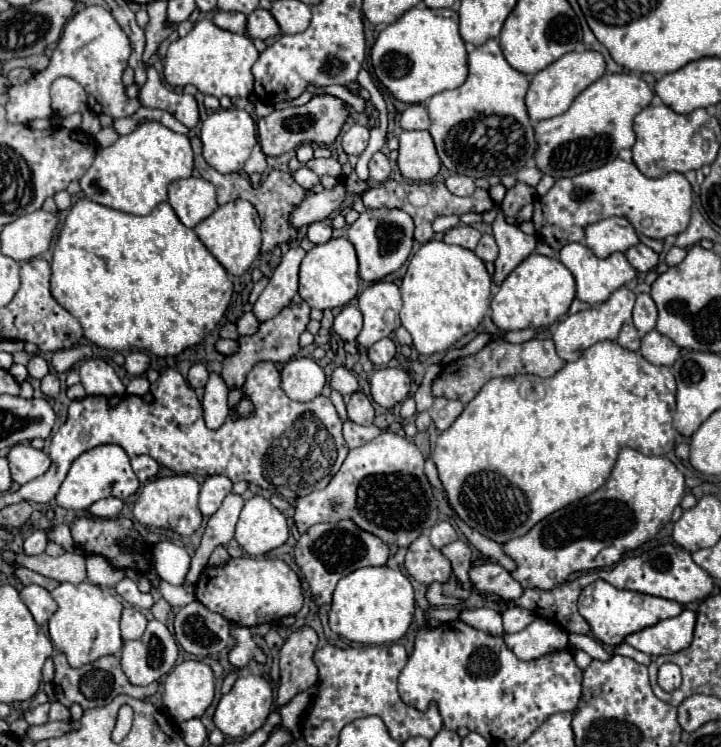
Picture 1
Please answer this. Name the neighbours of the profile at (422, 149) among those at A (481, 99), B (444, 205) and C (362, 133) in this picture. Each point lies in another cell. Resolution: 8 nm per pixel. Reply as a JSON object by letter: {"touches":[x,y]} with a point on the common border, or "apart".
{"A":{"touches":[434,146]},"B":{"touches":[416,181]},"C":"apart"}

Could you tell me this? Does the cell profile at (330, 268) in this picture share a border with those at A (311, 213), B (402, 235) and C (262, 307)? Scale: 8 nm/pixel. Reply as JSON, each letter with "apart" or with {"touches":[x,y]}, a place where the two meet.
{"A":"apart","B":{"touches":[356,255]},"C":{"touches":[298,272]}}

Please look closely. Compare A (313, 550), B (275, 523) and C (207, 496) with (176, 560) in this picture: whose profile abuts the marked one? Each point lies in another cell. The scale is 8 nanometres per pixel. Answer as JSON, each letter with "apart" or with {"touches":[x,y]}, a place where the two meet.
{"A":"apart","B":"apart","C":"apart"}

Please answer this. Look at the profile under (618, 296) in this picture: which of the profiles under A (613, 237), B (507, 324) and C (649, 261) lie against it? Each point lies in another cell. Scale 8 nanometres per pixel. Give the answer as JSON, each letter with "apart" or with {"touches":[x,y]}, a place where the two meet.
{"A":"apart","B":{"touches":[559,319]},"C":"apart"}

